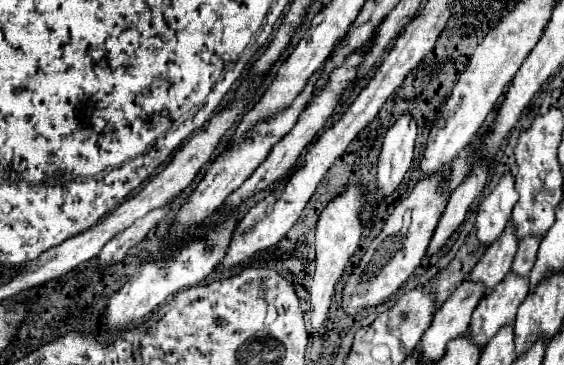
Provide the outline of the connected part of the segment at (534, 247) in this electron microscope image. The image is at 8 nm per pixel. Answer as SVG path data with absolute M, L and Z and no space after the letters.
M526 236L520 240L518 244L518 252L514 256L514 264L512 264L512 272L516 272L518 276L528 276L534 262L536 262L536 252L540 246L540 236Z

